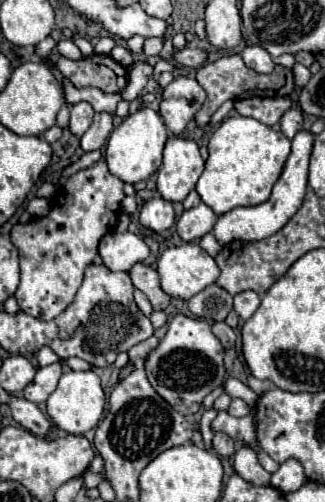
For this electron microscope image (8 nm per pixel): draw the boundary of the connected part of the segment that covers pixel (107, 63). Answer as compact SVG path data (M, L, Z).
M92 54L80 60L68 60L60 58L56 62L56 68L62 76L70 78L76 88L94 86L110 94L118 94L124 90L124 66L118 64L110 56Z

